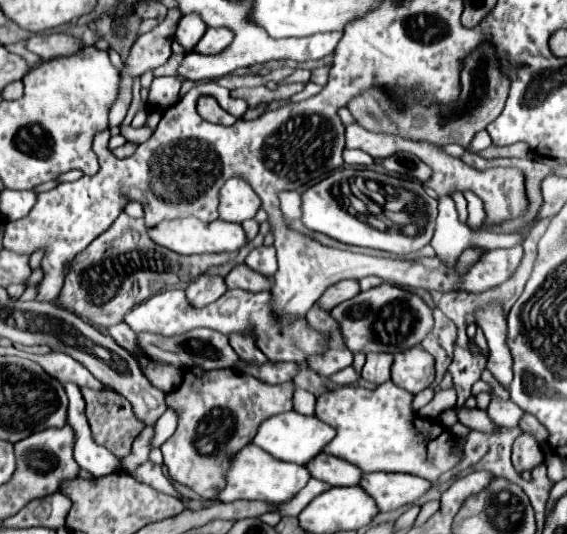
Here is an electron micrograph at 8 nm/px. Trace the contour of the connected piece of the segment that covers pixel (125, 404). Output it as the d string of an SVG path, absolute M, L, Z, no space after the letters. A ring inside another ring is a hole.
M81 387L81 395L85 399L85 413L87 413L87 421L91 427L91 435L95 439L97 445L107 447L117 459L123 459L131 453L131 443L133 439L139 435L139 431L145 427L143 421L139 421L133 413L133 409L129 407L129 401L117 393L111 387L101 387L101 389L87 389ZM141 425L141 429L139 429Z

